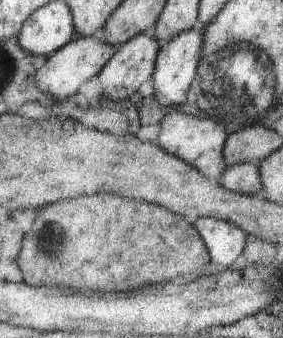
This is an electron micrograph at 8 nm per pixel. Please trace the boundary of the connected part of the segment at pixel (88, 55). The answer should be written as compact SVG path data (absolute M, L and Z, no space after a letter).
M81 37L76 41L69 42L56 53L53 53L49 61L38 71L36 84L45 94L58 100L69 99L78 94L81 86L92 77L99 76L101 70L110 62L117 52L118 47L102 39L95 40L91 37Z

